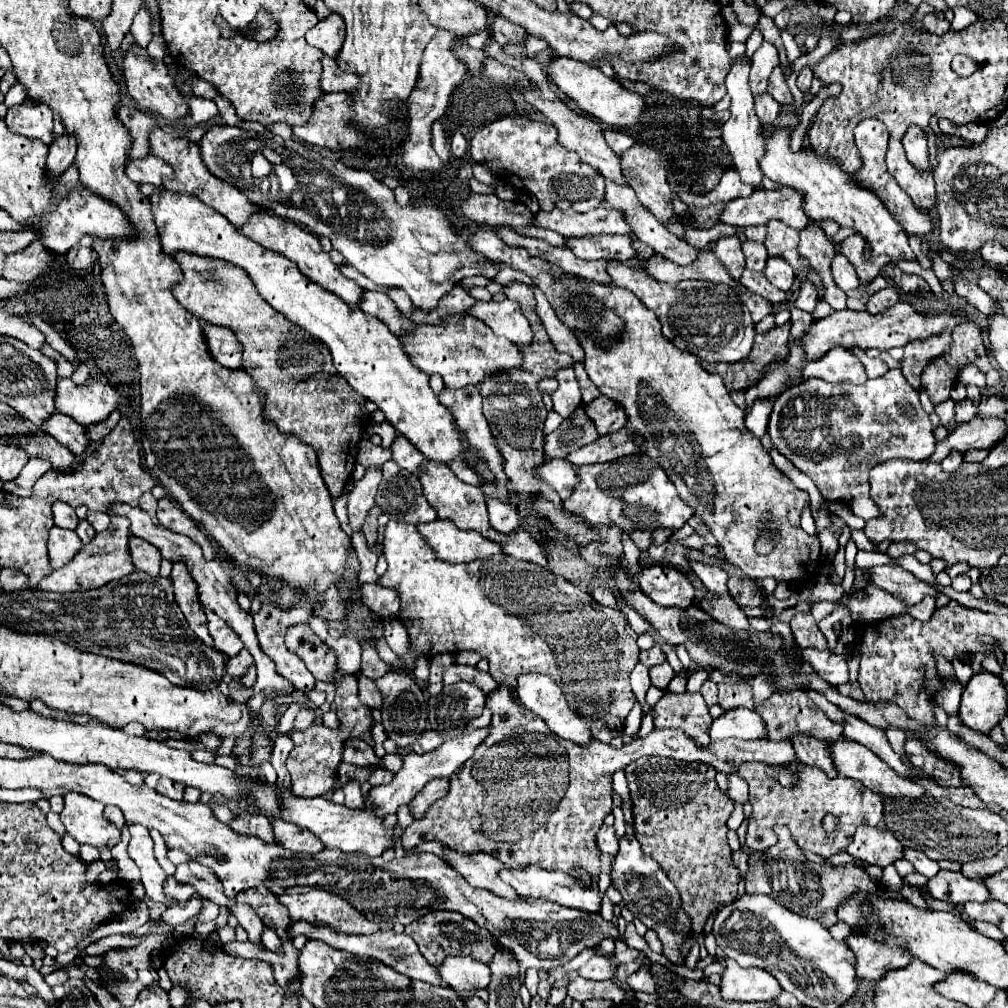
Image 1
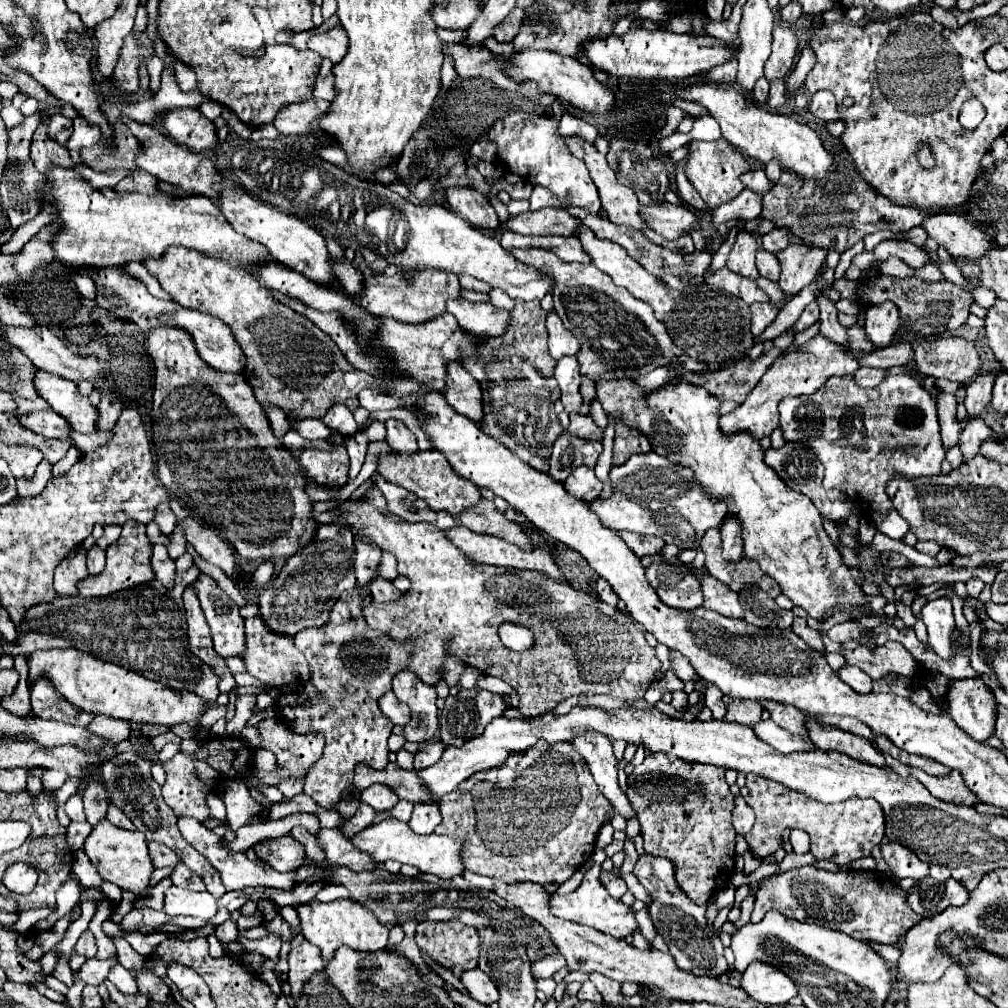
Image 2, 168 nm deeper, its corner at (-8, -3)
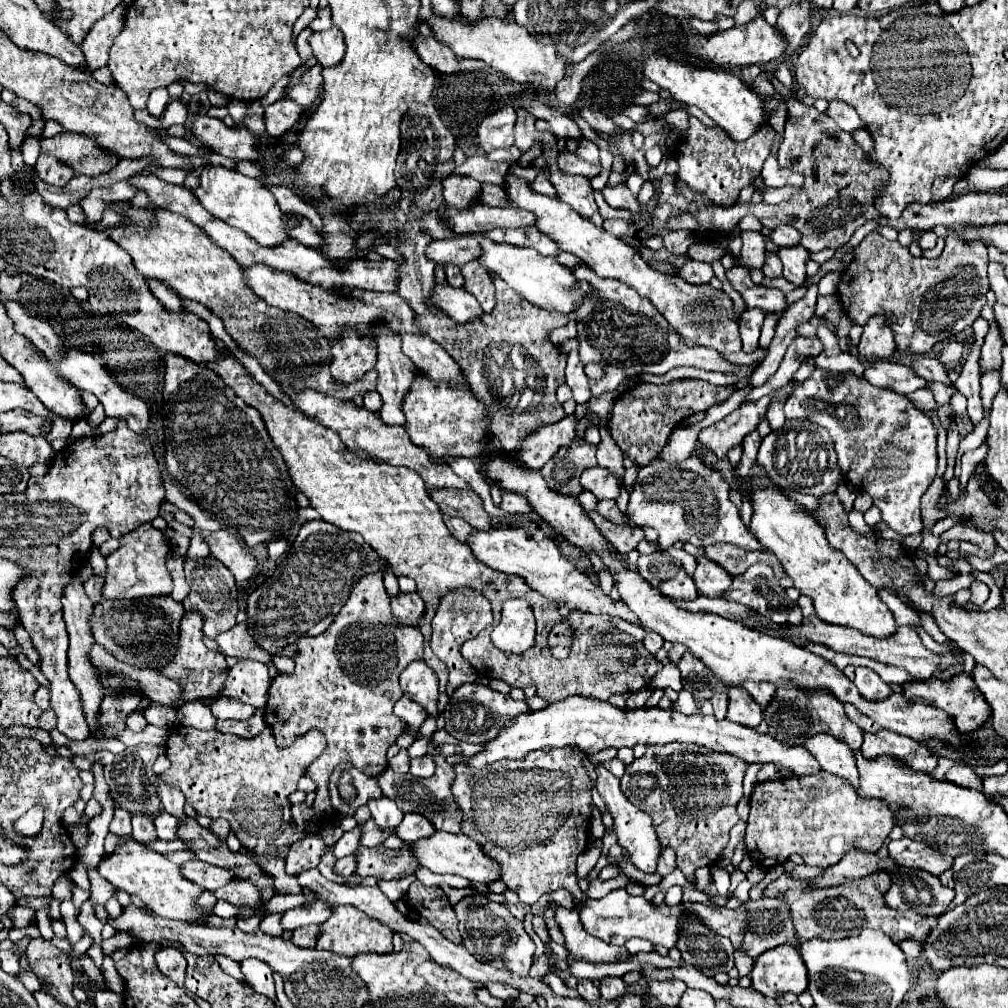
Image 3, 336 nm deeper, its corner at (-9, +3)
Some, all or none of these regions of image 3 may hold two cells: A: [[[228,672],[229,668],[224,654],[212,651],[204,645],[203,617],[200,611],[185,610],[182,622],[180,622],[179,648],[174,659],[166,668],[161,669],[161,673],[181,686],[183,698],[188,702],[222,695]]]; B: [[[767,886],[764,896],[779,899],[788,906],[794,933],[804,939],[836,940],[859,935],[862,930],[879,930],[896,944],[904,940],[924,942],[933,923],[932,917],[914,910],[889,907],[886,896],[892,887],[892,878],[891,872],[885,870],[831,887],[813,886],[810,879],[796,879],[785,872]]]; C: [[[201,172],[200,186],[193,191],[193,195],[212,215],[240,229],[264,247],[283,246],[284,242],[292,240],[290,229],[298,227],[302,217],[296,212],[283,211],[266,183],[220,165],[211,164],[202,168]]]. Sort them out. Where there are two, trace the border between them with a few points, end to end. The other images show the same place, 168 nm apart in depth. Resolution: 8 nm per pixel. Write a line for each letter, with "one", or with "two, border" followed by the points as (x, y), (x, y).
A: one
B: one
C: one

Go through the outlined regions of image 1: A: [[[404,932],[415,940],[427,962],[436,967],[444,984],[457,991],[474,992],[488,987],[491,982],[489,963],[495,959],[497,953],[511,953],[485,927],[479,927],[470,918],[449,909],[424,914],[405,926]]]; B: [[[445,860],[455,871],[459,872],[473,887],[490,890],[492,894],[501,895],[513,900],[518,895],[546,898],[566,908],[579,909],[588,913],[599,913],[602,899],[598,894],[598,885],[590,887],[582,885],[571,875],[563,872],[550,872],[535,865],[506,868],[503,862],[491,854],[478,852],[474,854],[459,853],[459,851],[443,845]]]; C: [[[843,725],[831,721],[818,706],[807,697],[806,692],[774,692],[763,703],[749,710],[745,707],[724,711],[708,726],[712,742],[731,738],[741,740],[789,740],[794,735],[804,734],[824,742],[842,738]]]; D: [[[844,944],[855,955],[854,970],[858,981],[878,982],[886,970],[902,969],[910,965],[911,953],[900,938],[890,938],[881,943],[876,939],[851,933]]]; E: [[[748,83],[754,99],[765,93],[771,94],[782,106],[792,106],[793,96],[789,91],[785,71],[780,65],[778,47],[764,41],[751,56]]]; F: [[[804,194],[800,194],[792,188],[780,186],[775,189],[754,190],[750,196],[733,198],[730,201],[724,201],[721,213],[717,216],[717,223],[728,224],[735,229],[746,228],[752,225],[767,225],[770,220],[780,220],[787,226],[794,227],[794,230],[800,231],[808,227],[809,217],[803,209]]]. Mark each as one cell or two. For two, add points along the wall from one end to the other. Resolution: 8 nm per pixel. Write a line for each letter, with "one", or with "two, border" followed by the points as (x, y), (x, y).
A: two, border (488, 964), (466, 955), (450, 954), (436, 967)
B: two, border (506, 868), (501, 869), (497, 874), (518, 894)
C: two, border (755, 709), (766, 729), (766, 738)
D: one
E: two, border (780, 66), (777, 65), (770, 72), (767, 81), (767, 92)
F: one

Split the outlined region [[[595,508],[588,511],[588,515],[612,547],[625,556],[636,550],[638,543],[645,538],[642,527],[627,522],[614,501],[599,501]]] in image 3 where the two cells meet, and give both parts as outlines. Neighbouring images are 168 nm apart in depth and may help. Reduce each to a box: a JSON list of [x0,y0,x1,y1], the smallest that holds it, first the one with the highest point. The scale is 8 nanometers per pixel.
[[595,501,627,523],[588,510,645,556]]

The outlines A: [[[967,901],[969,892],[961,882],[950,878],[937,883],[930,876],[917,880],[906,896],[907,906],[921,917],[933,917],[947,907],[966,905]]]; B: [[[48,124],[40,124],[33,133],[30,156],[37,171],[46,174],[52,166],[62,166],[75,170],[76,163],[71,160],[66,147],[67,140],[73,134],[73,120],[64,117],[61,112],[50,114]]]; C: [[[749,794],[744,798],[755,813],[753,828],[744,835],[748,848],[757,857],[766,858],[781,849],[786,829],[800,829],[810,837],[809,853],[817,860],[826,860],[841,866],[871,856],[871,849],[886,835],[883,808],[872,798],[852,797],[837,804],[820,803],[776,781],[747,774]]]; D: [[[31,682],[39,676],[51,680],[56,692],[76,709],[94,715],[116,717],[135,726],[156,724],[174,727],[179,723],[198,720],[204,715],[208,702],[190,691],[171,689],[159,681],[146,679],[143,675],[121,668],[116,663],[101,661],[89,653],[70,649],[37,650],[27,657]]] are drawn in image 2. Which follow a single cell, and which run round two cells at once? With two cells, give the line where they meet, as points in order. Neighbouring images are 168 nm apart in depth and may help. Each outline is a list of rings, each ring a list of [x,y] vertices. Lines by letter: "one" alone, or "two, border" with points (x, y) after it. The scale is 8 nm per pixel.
A: one
B: two, border (48, 124), (47, 134), (53, 140), (55, 139), (65, 144)
C: one
D: one

